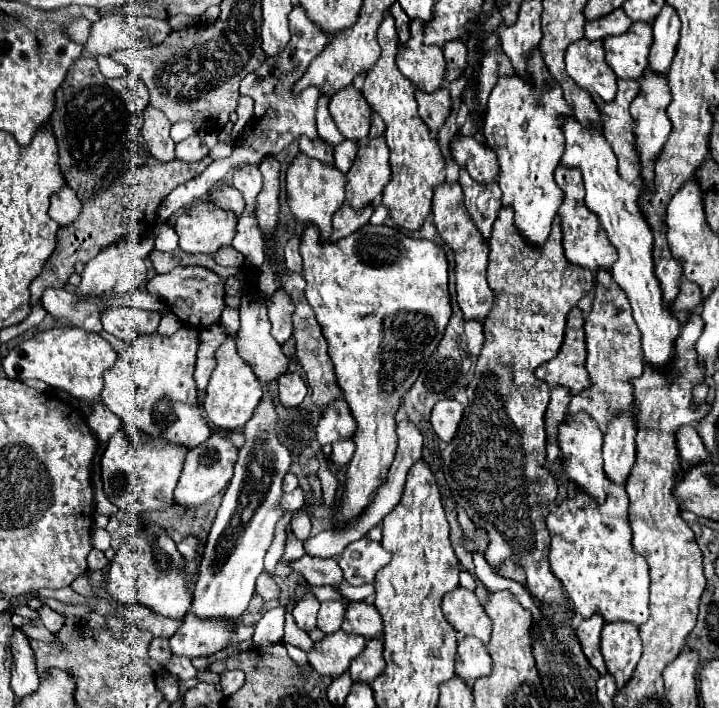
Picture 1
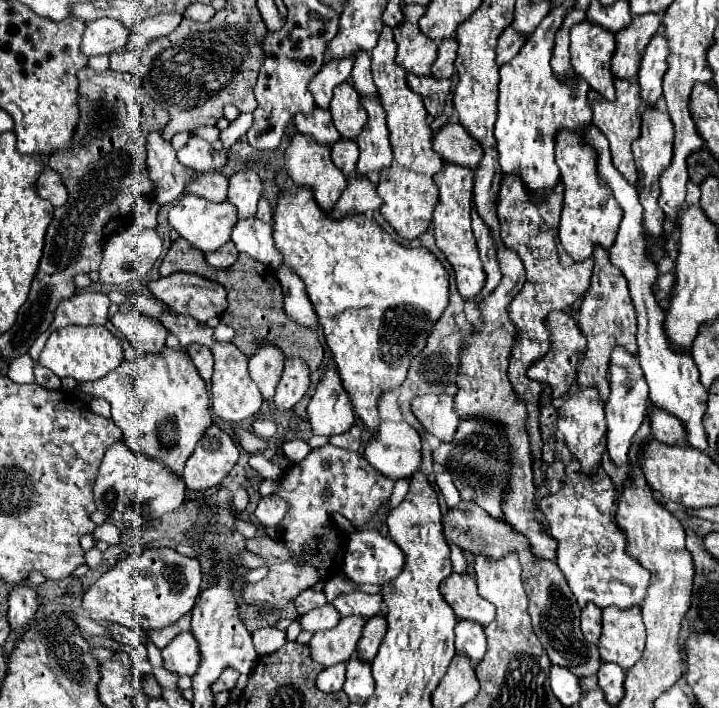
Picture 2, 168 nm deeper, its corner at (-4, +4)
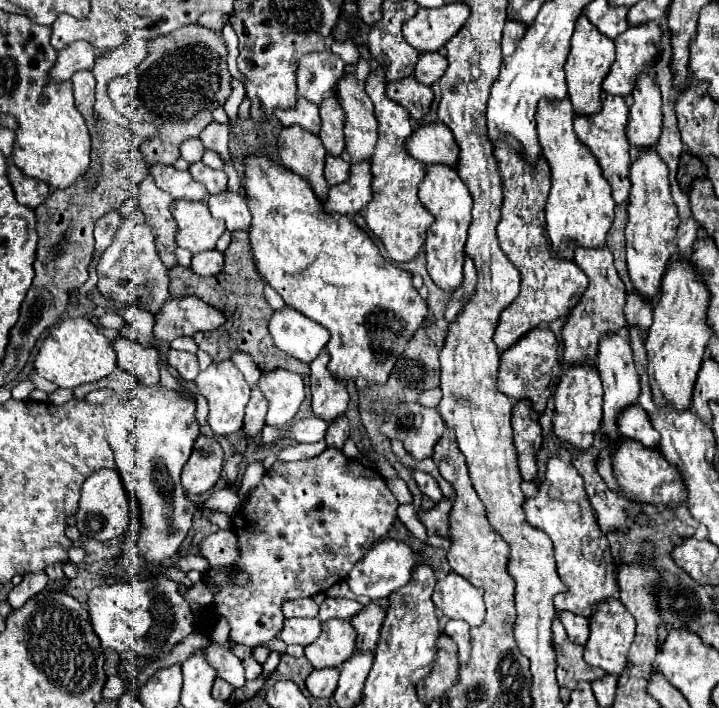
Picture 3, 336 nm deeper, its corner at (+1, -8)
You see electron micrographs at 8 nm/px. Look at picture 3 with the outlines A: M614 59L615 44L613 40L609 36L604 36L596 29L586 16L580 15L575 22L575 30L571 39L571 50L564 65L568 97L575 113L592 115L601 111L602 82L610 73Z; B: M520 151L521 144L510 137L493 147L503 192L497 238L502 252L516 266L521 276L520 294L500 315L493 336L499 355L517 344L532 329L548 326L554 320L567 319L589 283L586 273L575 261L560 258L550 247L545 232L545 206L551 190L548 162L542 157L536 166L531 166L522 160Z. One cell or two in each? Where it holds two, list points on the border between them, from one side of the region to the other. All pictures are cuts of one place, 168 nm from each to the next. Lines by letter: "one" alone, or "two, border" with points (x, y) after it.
A: one
B: one

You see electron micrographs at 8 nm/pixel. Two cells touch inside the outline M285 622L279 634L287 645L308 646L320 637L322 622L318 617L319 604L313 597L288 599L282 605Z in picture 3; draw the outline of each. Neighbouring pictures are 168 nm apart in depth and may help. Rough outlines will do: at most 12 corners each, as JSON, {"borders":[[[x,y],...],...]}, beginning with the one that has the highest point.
{"borders":[[[313,597],[288,599],[282,605],[285,619],[318,617]],[[317,617],[285,619],[279,637],[305,647],[320,637]]]}

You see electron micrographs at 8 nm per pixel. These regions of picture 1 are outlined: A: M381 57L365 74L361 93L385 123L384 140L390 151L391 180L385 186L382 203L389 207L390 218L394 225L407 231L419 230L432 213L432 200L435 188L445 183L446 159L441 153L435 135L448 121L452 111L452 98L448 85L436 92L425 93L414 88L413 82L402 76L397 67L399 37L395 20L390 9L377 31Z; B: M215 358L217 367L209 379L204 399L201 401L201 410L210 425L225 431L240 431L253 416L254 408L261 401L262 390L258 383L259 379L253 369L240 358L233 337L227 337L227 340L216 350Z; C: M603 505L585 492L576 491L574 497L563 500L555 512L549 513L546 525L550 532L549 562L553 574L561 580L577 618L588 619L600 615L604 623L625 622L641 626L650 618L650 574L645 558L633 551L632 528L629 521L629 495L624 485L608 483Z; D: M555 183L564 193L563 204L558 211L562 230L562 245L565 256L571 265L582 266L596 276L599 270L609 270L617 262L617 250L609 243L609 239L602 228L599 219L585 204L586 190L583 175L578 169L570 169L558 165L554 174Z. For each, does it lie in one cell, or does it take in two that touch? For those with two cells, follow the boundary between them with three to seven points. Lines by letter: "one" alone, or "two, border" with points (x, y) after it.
A: two, border (416, 90), (414, 98), (418, 115), (434, 136)
B: one
C: one
D: one

